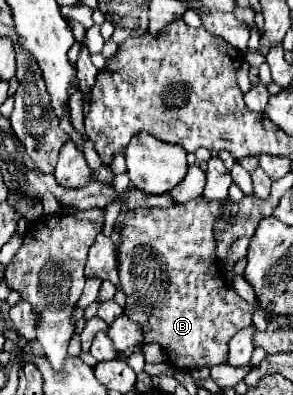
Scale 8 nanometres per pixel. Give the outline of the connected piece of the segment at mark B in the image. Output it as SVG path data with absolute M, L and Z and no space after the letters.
M203 196L195 198L187 204L173 204L169 208L135 208L129 210L125 222L119 230L119 278L121 290L127 296L125 314L131 322L141 324L143 330L143 346L159 344L167 354L169 364L175 364L177 370L191 370L197 366L215 366L227 362L227 344L229 340L243 328L253 324L253 306L247 304L235 288L227 282L223 266L217 262L215 254L215 222L223 216L223 206L231 202L225 198L223 202L211 200L207 202Z

